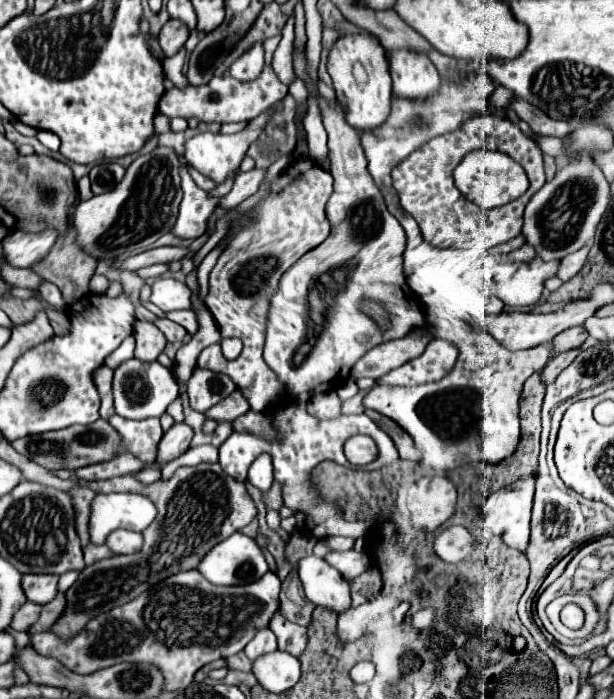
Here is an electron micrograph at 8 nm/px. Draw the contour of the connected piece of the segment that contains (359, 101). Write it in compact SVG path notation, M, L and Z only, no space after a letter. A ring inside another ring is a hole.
M348 33L338 37L328 53L328 73L332 85L346 113L346 121L358 129L374 129L390 113L392 99L392 79L388 73L388 59L384 47L370 33Z

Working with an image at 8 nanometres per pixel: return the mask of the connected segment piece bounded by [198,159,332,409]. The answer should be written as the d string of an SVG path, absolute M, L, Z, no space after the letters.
M296 159L270 185L268 195L254 207L254 225L242 229L228 241L216 267L210 271L210 293L206 297L208 309L214 315L222 337L238 337L244 343L242 355L226 361L220 345L206 347L198 357L198 367L226 373L250 401L250 407L270 409L282 395L284 387L278 383L274 371L262 359L266 315L270 297L278 289L278 281L292 263L318 247L330 233L330 223L324 213L326 201L332 195L332 175L320 169L310 159Z

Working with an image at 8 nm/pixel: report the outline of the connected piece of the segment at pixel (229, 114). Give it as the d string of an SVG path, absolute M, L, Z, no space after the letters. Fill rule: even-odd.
M266 65L262 75L252 83L242 83L232 77L214 77L208 85L202 87L194 87L194 85L188 85L184 89L172 87L162 95L158 109L170 119L194 117L202 123L232 123L232 121L250 121L258 117L262 111L274 107L284 97L286 97L286 85L282 85L276 73L272 71L272 67ZM212 95L216 95L216 99L212 99Z

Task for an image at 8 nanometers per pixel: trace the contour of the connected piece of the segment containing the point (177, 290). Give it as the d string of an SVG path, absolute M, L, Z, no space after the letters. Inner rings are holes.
M158 277L152 283L150 301L166 313L176 309L192 309L192 291L182 281L176 281L172 277Z

